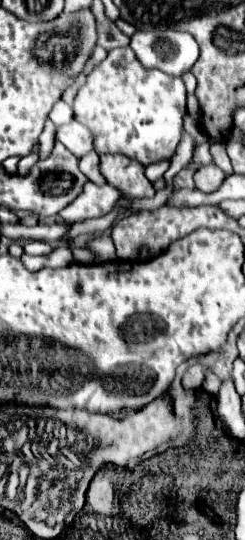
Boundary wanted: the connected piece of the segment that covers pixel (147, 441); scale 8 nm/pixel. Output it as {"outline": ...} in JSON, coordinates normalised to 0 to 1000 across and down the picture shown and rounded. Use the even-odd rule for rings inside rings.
{"outline":[[[637,739],[637,743],[604,746],[588,757],[522,769],[506,780],[449,776],[441,769],[367,769],[367,765],[343,765],[318,757],[310,761],[188,757],[188,769],[212,772],[220,780],[237,780],[237,787],[286,787],[302,794],[343,798],[367,817],[367,861],[351,865],[351,876],[335,876],[335,883],[318,891],[318,906],[294,917],[302,946],[327,946],[343,939],[351,909],[359,909],[359,900],[384,887],[384,880],[400,876],[400,869],[416,869],[424,861],[514,865],[531,850],[580,846],[596,835],[637,831],[645,824],[661,824],[678,817],[702,817],[735,802],[735,776],[710,769],[710,761],[694,757],[694,746],[678,739]],[[531,780],[547,780],[547,791],[531,791]]]}

